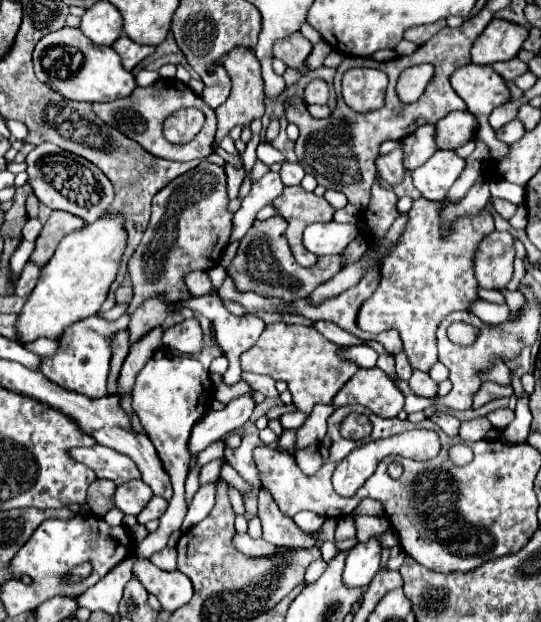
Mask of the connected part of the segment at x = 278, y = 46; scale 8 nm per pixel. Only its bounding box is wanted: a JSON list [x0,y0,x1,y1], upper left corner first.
[274,32,312,74]

